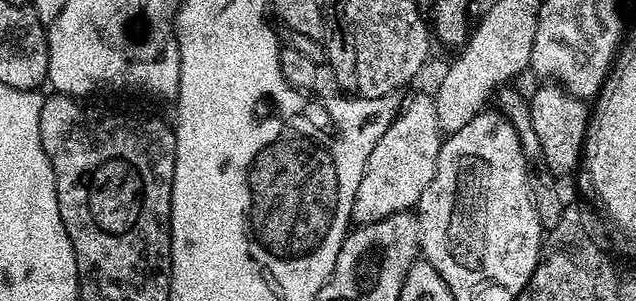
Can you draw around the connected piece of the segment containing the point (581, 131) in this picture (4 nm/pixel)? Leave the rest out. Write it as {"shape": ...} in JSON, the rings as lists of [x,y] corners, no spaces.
{"shape":[[[555,83],[544,84],[544,89],[539,89],[535,94],[530,94],[531,122],[533,131],[537,131],[537,139],[541,143],[541,155],[545,159],[547,169],[557,179],[567,177],[575,168],[580,168],[581,158],[585,153],[585,142],[589,128],[589,105],[586,100],[575,97],[566,89]]]}

